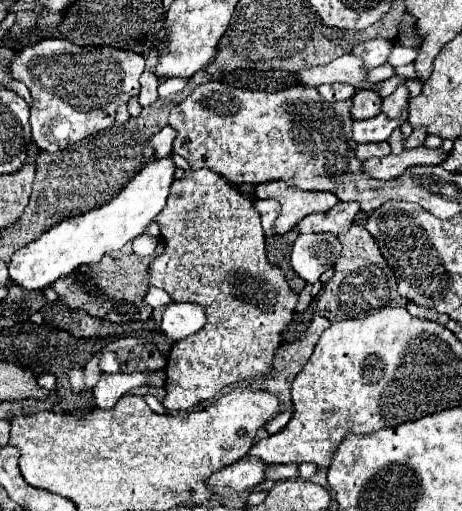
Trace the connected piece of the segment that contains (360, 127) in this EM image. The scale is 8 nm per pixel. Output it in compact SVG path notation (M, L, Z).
M384 114L368 118L368 120L358 120L354 122L354 140L358 144L366 142L382 142L390 138L390 132L400 126L398 120L388 120Z

